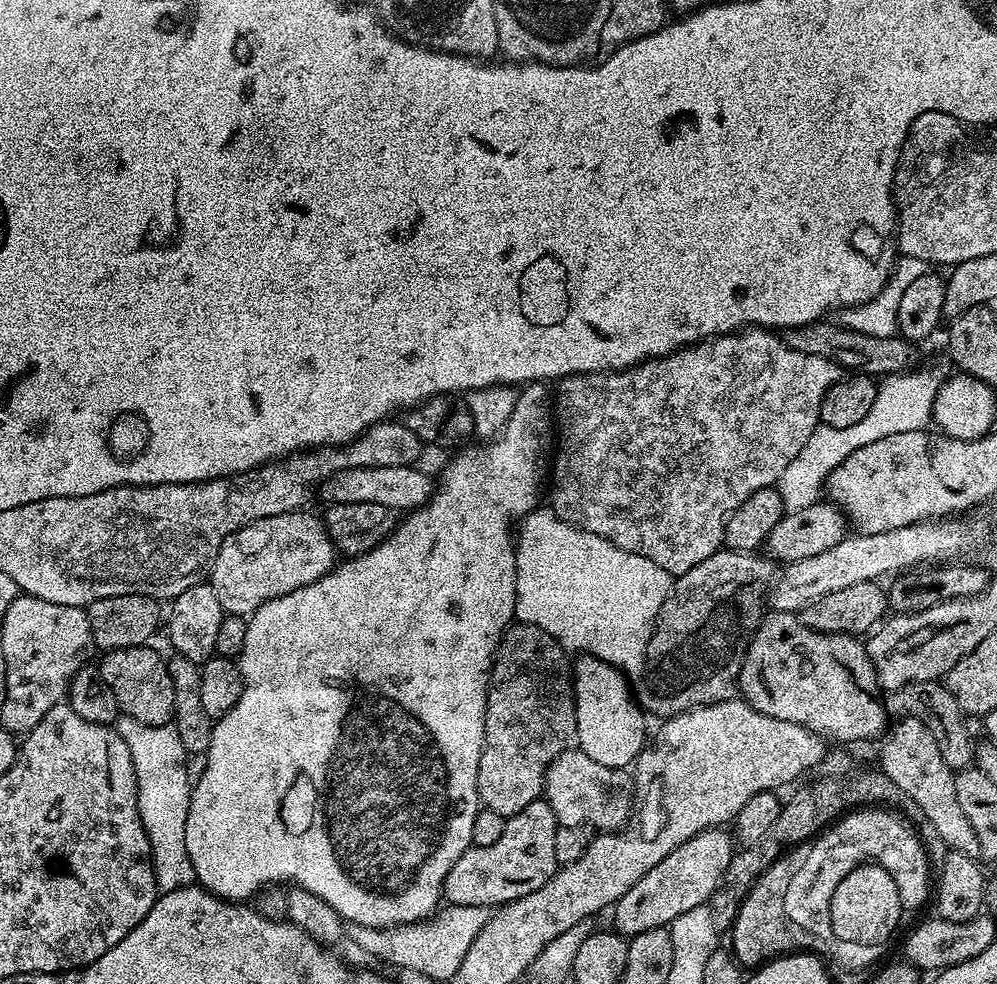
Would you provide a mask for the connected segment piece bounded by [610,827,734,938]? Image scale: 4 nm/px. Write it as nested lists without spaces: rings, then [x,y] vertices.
[[[723,827],[707,828],[666,854],[654,870],[642,874],[642,878],[638,878],[638,882],[634,882],[634,886],[630,886],[630,890],[626,890],[611,909],[615,931],[631,938],[646,930],[668,928],[679,916],[686,914],[686,910],[707,904],[722,882],[722,874],[726,874],[726,866],[730,866],[734,855],[733,837],[724,831]]]

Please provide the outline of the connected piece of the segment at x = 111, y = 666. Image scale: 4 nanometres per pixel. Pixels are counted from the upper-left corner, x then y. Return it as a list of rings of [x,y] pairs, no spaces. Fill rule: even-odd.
[[[152,646],[138,648],[114,648],[103,653],[98,661],[106,686],[114,690],[121,713],[146,726],[172,724],[174,714],[174,682],[170,682],[165,657],[160,657]]]

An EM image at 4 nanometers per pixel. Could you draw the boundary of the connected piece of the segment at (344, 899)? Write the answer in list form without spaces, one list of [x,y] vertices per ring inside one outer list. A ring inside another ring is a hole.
[[[529,382],[519,389],[514,406],[514,414],[510,422],[506,422],[503,432],[493,444],[484,444],[481,448],[468,448],[464,446],[455,453],[456,457],[449,462],[438,476],[438,487],[433,491],[427,504],[421,508],[411,509],[408,516],[397,523],[396,528],[389,536],[374,550],[370,550],[361,556],[353,556],[337,563],[331,572],[327,572],[318,582],[310,582],[310,586],[302,586],[282,598],[274,598],[253,612],[250,617],[250,640],[246,646],[242,646],[238,663],[240,673],[244,679],[242,698],[222,717],[215,721],[212,726],[212,737],[206,757],[207,764],[204,768],[201,781],[192,786],[192,797],[190,798],[190,810],[186,814],[186,854],[190,854],[190,866],[194,866],[196,875],[195,883],[204,888],[207,892],[213,892],[224,900],[233,902],[248,902],[269,885],[295,886],[305,888],[310,894],[317,895],[323,902],[328,903],[337,911],[341,919],[348,924],[361,924],[371,928],[395,928],[397,924],[414,924],[423,922],[437,911],[442,900],[444,891],[444,879],[450,874],[450,868],[466,849],[472,847],[472,835],[474,834],[474,818],[481,810],[480,795],[478,794],[478,762],[482,758],[484,749],[484,719],[486,718],[486,702],[488,701],[488,685],[492,674],[492,661],[496,646],[500,637],[504,635],[504,629],[513,623],[516,615],[516,549],[514,547],[514,525],[529,512],[536,511],[541,507],[540,491],[545,491],[546,481],[550,476],[550,457],[554,452],[554,396],[549,385],[544,382]]]

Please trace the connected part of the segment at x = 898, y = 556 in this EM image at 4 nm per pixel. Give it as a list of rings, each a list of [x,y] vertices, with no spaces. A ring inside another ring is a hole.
[[[937,518],[922,520],[918,524],[902,526],[898,530],[886,530],[882,534],[849,534],[838,546],[830,546],[830,550],[822,550],[822,554],[814,554],[814,558],[802,558],[802,562],[783,565],[782,571],[775,577],[774,583],[766,597],[766,604],[774,612],[791,612],[798,614],[810,602],[822,598],[826,594],[834,594],[834,590],[842,590],[846,586],[855,586],[857,582],[867,580],[879,581],[880,576],[891,577],[927,565],[929,562],[944,562],[956,558],[960,551],[972,540],[972,532],[960,518]]]

